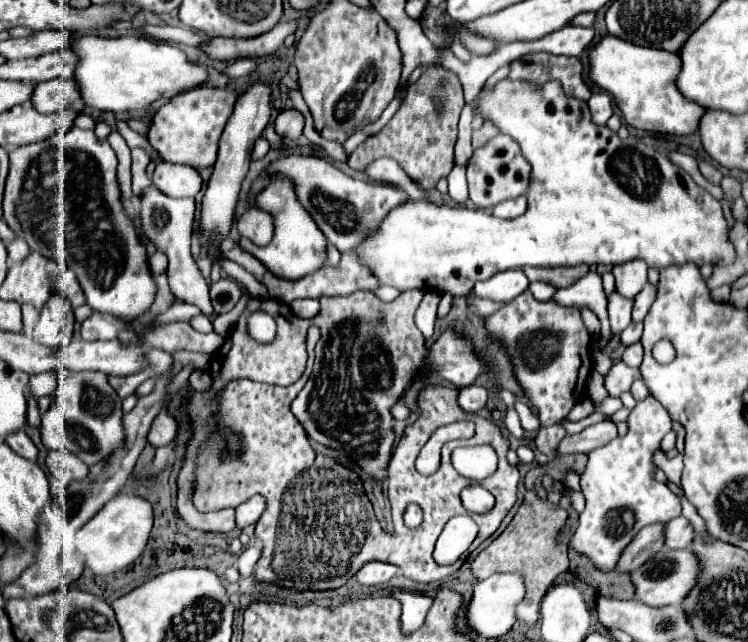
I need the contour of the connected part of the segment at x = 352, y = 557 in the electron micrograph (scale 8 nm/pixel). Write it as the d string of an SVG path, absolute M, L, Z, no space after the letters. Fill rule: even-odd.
M311 325L307 333L309 363L307 371L297 383L289 387L273 387L249 379L237 379L229 381L215 395L211 425L217 425L225 435L235 433L241 439L241 451L239 455L231 457L227 449L227 437L221 435L221 441L215 441L215 433L209 433L209 437L199 445L193 493L195 509L201 513L209 513L219 509L236 508L247 497L257 493L267 499L267 509L261 521L257 523L255 531L255 537L263 543L261 557L253 573L255 581L259 583L275 583L279 587L289 587L295 591L327 591L345 585L369 561L397 565L401 567L405 577L411 577L419 583L433 583L443 577L449 577L463 565L467 555L463 555L453 565L437 565L433 559L433 545L445 523L453 515L471 515L463 509L459 499L459 491L463 489L463 485L467 485L467 479L459 475L451 465L453 449L463 445L485 443L491 445L499 455L497 471L481 481L481 485L495 495L495 507L485 515L471 515L479 525L479 535L471 547L477 549L481 541L485 541L489 535L497 531L503 517L515 503L519 475L515 467L507 463L507 439L501 435L499 427L491 419L475 415L475 435L469 441L451 441L451 444L445 444L442 448L440 468L435 475L425 477L417 473L413 463L421 447L427 443L429 435L441 425L467 419L467 411L463 411L457 405L457 391L427 385L417 399L421 407L421 417L405 427L403 439L395 447L389 465L389 501L395 531L381 531L359 477L343 465L335 463L335 459L317 455L309 445L303 425L291 413L291 401L297 397L297 393L303 389L311 375L313 349L319 337L319 327ZM209 445L211 449L219 451L217 459L213 461L203 459ZM409 503L417 503L423 509L423 523L417 529L407 529L403 525L403 511Z

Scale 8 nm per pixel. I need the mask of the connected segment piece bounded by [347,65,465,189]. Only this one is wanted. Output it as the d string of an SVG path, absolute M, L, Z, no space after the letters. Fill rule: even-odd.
M427 65L423 75L407 87L407 95L393 119L349 155L349 167L363 171L371 161L391 157L401 165L403 171L409 171L409 177L415 183L419 183L423 189L433 189L437 181L447 177L455 165L453 147L457 141L457 121L463 105L465 101L459 77L455 77L455 73L443 65ZM437 97L441 101L439 109L435 105Z

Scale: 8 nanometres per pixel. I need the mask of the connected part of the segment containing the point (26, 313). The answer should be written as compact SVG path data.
M23 307L23 331L31 333L35 327L35 321L39 319L39 311L31 309L31 307Z

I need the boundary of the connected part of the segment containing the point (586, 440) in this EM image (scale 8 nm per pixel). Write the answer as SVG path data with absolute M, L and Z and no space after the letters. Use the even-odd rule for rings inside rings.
M611 421L595 423L577 435L563 437L561 443L557 445L557 457L569 455L569 453L591 453L591 451L607 445L615 437L617 437L615 423L611 423Z

